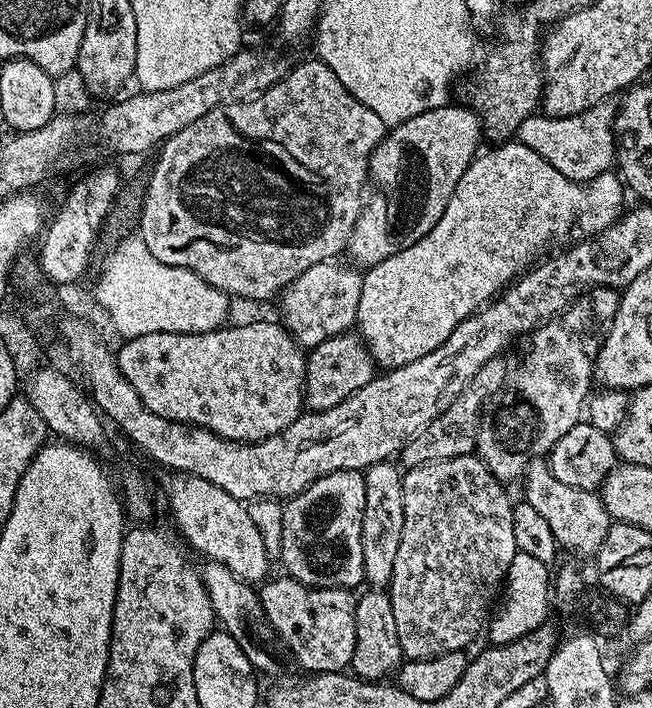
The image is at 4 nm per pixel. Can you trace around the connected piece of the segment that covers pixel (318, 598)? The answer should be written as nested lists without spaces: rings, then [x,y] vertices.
[[[280,574],[277,580],[269,579],[258,588],[258,608],[264,611],[270,627],[276,636],[292,651],[292,656],[308,674],[317,672],[342,672],[351,665],[354,658],[354,610],[356,596],[346,588],[307,588],[287,574]]]

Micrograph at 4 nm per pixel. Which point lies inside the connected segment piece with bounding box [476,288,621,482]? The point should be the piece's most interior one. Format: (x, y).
(548, 394)

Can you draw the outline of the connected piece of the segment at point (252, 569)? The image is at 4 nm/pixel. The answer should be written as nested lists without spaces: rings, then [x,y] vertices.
[[[172,474],[164,482],[170,512],[189,544],[209,561],[226,566],[236,577],[251,584],[263,581],[272,563],[262,534],[250,518],[243,501],[220,486],[191,474]]]

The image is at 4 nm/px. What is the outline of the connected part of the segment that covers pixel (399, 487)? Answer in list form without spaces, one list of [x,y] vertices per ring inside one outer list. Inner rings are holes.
[[[386,460],[363,469],[363,474],[366,488],[366,506],[362,514],[364,579],[372,586],[387,586],[394,574],[394,554],[398,554],[398,542],[402,542],[404,477],[395,463]]]

